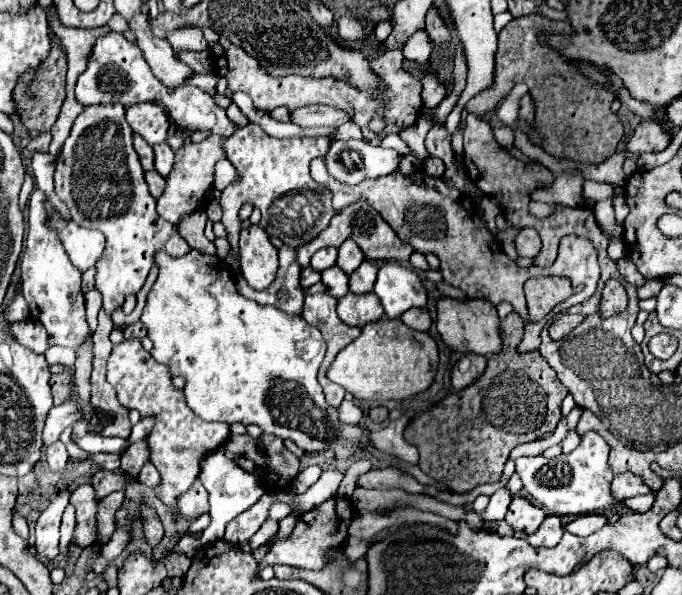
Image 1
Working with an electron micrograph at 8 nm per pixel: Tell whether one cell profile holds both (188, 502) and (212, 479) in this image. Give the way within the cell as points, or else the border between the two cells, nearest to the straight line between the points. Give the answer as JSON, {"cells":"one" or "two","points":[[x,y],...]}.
{"cells":"two","points":[[199,478],[202,481],[203,487],[207,490],[208,493],[208,500],[210,505],[208,513]]}

